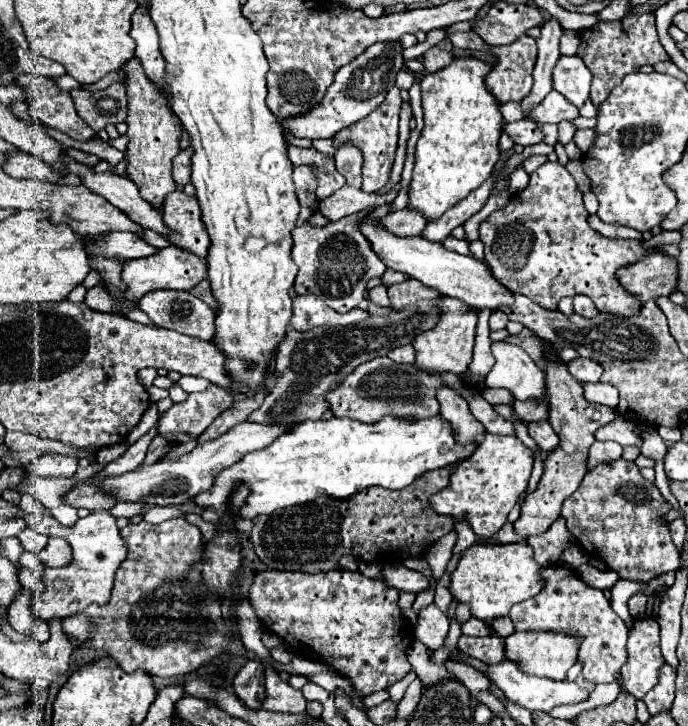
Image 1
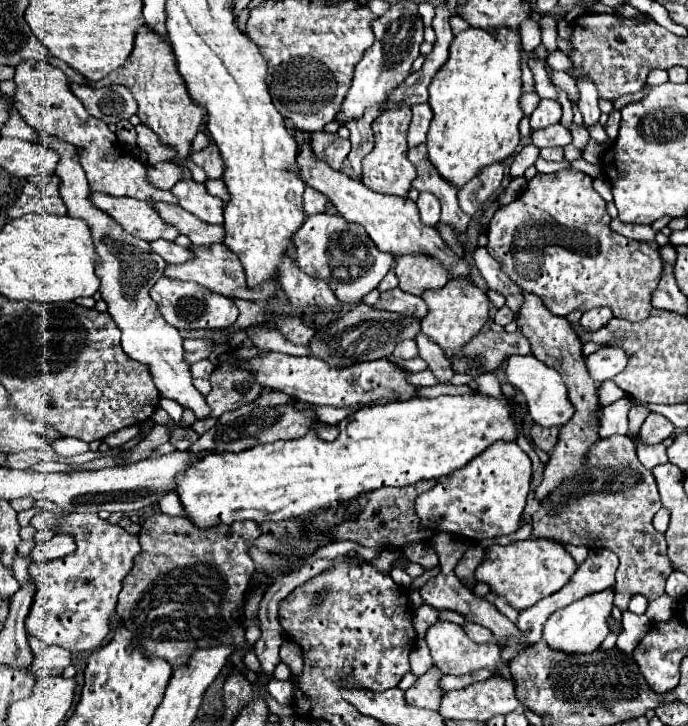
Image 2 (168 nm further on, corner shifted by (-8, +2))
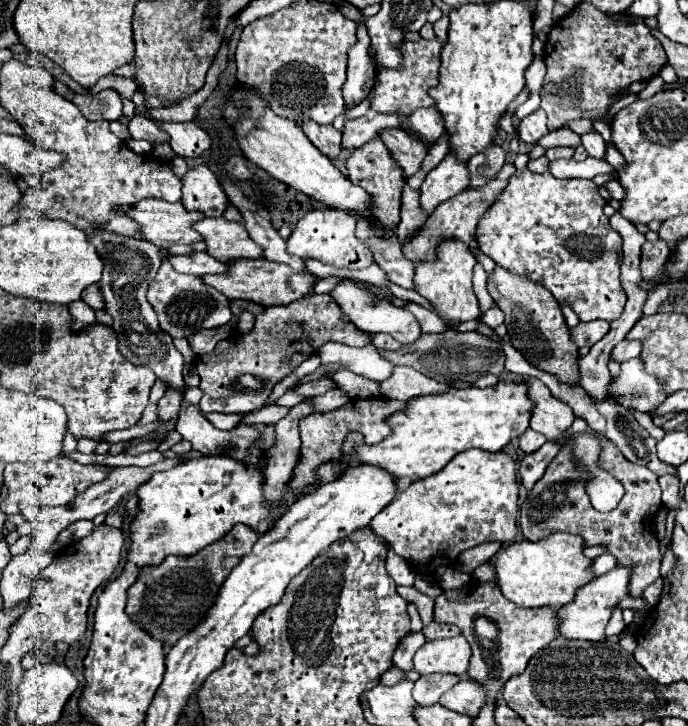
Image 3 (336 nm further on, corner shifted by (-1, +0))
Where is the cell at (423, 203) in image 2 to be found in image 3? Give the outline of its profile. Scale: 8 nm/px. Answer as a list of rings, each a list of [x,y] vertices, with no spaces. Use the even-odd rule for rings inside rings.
[[[445,156],[437,168],[433,168],[425,182],[421,184],[421,206],[425,212],[433,212],[437,204],[441,204],[445,198],[455,196],[457,192],[465,190],[469,186],[469,168],[467,162],[459,164],[455,156]]]

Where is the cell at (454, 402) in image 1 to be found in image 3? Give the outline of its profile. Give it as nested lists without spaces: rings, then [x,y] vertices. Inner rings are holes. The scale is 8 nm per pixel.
[[[341,280],[331,290],[331,298],[337,302],[341,312],[349,318],[349,322],[355,324],[361,332],[367,332],[367,334],[385,332],[385,334],[391,334],[401,344],[411,344],[421,336],[421,328],[419,328],[415,316],[401,306],[393,306],[391,300],[387,296],[383,296],[383,292],[377,286],[371,286],[367,282],[363,284],[363,282],[355,282],[355,280]]]

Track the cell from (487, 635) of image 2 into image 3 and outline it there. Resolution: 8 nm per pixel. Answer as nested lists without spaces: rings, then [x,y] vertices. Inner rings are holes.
[[[431,622],[431,624],[423,626],[421,632],[425,634],[427,640],[435,640],[435,638],[449,638],[449,636],[457,636],[457,634],[461,634],[459,628],[449,626],[449,624],[443,626],[443,624],[437,624],[437,622]]]

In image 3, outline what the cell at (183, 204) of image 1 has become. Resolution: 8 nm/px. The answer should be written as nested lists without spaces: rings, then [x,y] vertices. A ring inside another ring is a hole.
[[[207,164],[195,166],[187,170],[183,176],[183,198],[181,202],[189,210],[199,210],[209,218],[223,216],[229,206],[229,198],[225,196],[217,176],[209,170]]]

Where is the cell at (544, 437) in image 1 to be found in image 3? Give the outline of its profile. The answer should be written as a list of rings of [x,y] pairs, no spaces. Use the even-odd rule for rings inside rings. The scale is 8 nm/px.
[[[527,428],[527,430],[521,434],[521,438],[519,438],[519,448],[521,448],[525,454],[531,454],[531,452],[539,450],[545,442],[547,442],[545,436],[541,436],[541,434],[533,432],[531,428]]]

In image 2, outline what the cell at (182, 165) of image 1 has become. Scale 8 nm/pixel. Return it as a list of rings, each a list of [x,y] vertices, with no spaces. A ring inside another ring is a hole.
[[[210,144],[206,146],[204,150],[200,152],[192,152],[190,154],[190,160],[200,166],[208,178],[220,178],[220,174],[224,172],[222,170],[222,162],[220,162],[220,154],[216,154],[216,146]]]

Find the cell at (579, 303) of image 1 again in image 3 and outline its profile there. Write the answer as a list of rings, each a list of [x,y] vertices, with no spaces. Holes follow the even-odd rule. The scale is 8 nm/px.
[[[595,320],[595,322],[579,322],[571,330],[571,338],[577,346],[593,346],[609,332],[609,322]]]

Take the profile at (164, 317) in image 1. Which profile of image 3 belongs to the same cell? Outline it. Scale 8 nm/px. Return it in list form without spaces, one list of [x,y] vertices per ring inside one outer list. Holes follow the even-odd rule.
[[[167,250],[161,254],[161,268],[157,276],[149,284],[149,304],[159,316],[161,330],[167,332],[171,338],[187,338],[197,330],[203,328],[219,328],[231,320],[231,310],[229,310],[229,298],[225,298],[223,292],[215,290],[213,286],[205,284],[199,276],[187,276],[175,272],[175,268],[169,262]]]

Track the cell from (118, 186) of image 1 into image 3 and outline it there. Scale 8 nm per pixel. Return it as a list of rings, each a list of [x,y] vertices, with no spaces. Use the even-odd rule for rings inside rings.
[[[205,218],[195,228],[203,234],[205,244],[209,248],[207,252],[221,262],[233,262],[239,258],[263,258],[263,248],[249,238],[243,222],[229,222],[225,218]]]

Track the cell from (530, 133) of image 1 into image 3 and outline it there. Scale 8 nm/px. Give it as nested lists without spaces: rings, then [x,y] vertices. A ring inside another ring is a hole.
[[[559,128],[555,132],[545,134],[537,144],[541,144],[543,148],[555,148],[555,146],[573,146],[573,148],[577,148],[581,144],[581,136],[575,134],[569,128]]]

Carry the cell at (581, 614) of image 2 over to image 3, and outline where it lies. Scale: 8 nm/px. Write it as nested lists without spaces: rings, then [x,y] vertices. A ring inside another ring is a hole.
[[[617,566],[611,572],[591,580],[589,584],[581,586],[577,590],[577,600],[573,604],[567,604],[561,608],[561,638],[573,638],[573,640],[603,640],[605,638],[605,626],[613,614],[613,608],[631,608],[639,610],[643,608],[641,598],[631,598],[629,596],[629,580],[631,580],[631,570]]]

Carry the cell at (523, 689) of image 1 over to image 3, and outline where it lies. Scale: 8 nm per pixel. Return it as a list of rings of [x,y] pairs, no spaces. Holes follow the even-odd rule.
[[[463,636],[429,640],[417,650],[413,664],[419,674],[465,674],[471,658],[471,646]]]

